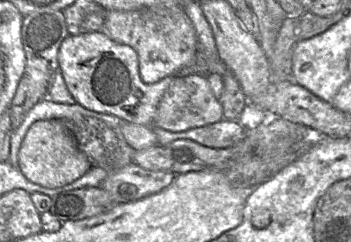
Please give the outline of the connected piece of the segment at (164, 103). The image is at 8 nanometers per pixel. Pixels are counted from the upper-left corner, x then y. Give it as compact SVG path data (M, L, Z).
M190 74L175 76L159 102L154 126L172 132L180 132L207 126L222 119L222 104L211 91L206 75Z

